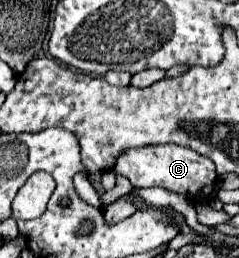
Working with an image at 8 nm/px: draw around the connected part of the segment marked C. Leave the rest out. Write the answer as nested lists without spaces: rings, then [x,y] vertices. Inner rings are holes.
[[[145,146],[139,150],[127,150],[127,154],[119,156],[119,162],[115,162],[113,170],[117,174],[123,174],[131,180],[131,184],[141,186],[141,188],[165,188],[171,190],[175,194],[185,196],[187,200],[191,200],[193,204],[199,204],[203,198],[201,190],[205,186],[213,186],[219,180],[219,174],[215,172],[215,164],[197,154],[191,148],[183,148],[183,146]]]

